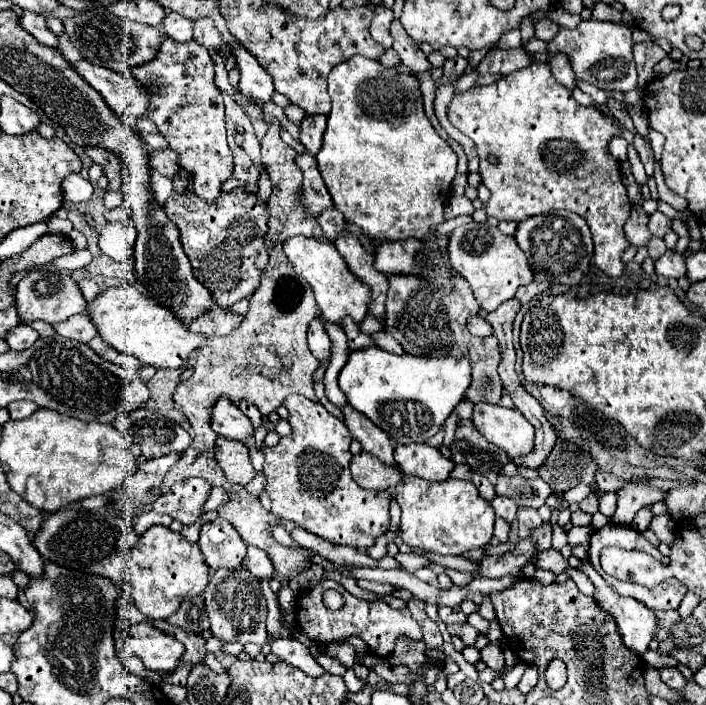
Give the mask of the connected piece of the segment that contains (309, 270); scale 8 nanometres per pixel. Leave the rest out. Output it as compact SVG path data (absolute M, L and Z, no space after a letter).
M294 236L284 242L284 252L298 276L304 276L308 284L312 286L316 294L316 304L320 308L320 316L326 322L342 324L346 316L350 316L356 324L360 324L368 314L370 304L370 288L368 284L356 280L356 276L350 272L346 260L336 252L334 244L324 238L304 238Z

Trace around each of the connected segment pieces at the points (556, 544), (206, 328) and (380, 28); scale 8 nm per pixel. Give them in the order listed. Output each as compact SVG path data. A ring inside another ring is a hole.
M564 501L561 505L554 509L551 514L550 524L553 529L553 536L552 536L552 548L560 551L565 545L567 545L567 532L557 524L557 517L558 514L565 509L568 509L569 503Z
M216 306L216 308L212 308L212 312L206 312L200 320L192 322L188 328L192 332L202 332L208 338L212 338L212 336L226 336L226 334L230 334L234 328L240 326L240 322L242 322L242 316L230 314L228 310Z
M378 4L376 10L374 10L374 20L372 20L372 26L370 26L370 34L384 48L392 48L392 36L388 32L392 20L394 20L392 10L390 8L384 8L382 4Z

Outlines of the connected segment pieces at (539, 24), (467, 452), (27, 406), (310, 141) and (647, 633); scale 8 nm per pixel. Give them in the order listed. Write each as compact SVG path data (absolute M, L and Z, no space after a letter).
M550 18L534 20L534 34L536 34L536 38L540 38L540 40L550 42L550 40L556 36L556 32L558 32L558 30L560 30L560 26L558 26L558 24L554 24Z
M460 420L454 440L450 444L452 460L456 464L468 464L474 472L480 472L484 476L488 474L500 474L506 462L510 462L508 454L484 440L480 432L476 432L472 420Z
M18 400L18 402L12 402L8 406L8 412L10 412L12 420L20 420L20 418L28 418L32 412L36 412L36 408L38 406L30 400Z
M314 114L314 116L304 116L300 124L300 142L310 154L316 154L322 146L322 136L326 130L326 116L324 114Z
M588 560L578 566L580 572L584 572L592 584L594 584L594 600L596 604L616 620L620 628L620 636L626 648L642 656L648 650L648 642L652 640L652 633L657 627L658 619L652 610L648 610L644 604L640 604L634 598L620 596L614 588L606 584L606 580L588 564Z

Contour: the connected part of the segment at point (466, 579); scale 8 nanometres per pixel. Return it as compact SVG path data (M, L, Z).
M448 568L446 570L446 574L450 576L450 579L453 582L453 585L464 587L468 583L470 583L474 578L478 577L479 574L477 573L476 576L468 574L468 572L458 572L458 570L452 570L452 568Z

